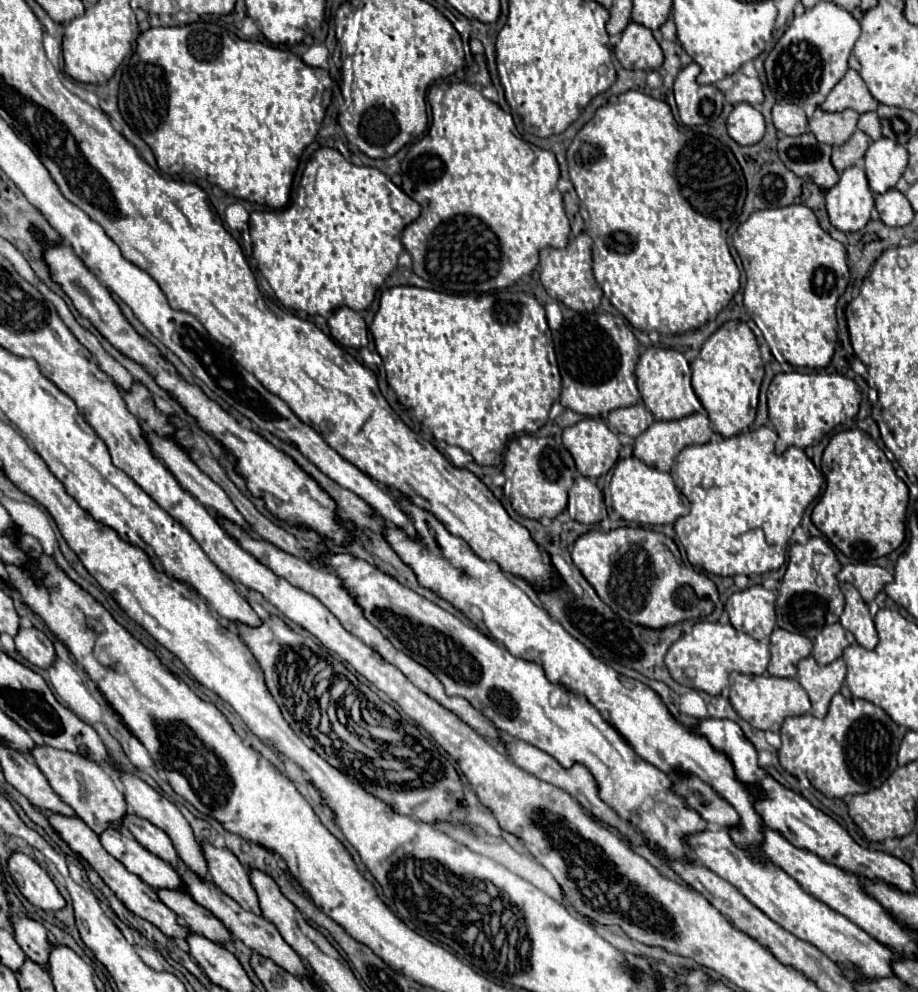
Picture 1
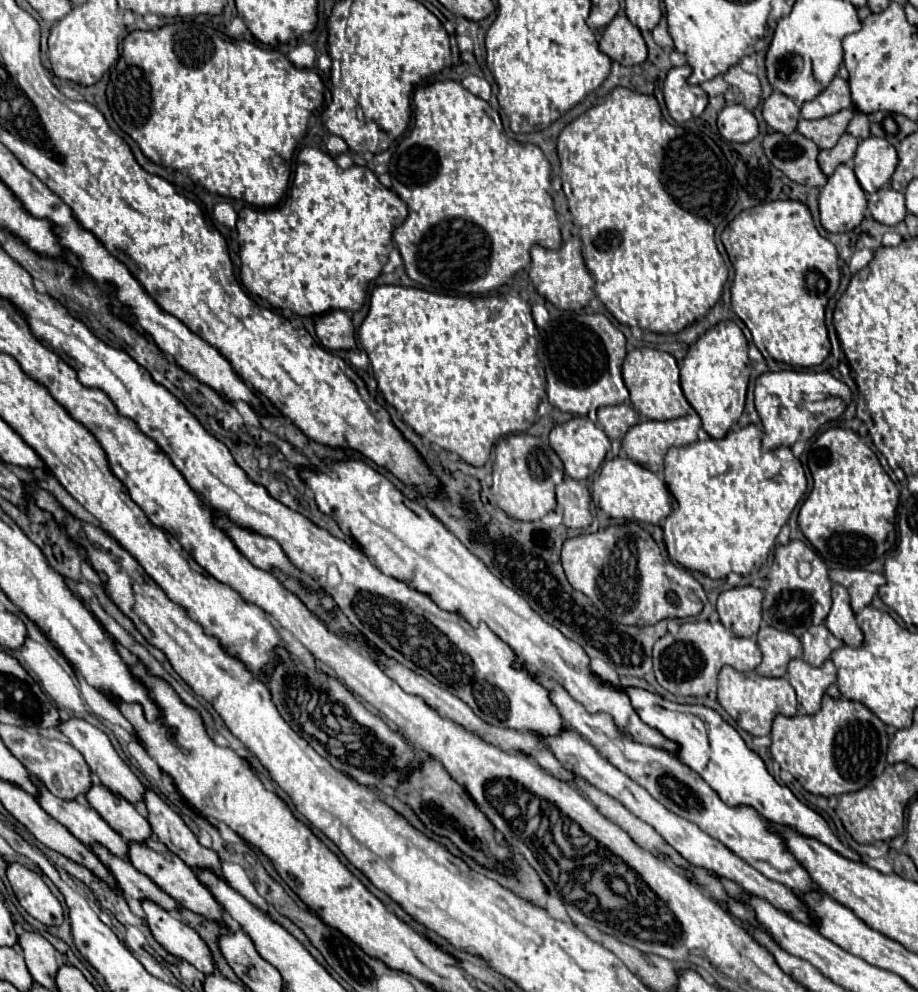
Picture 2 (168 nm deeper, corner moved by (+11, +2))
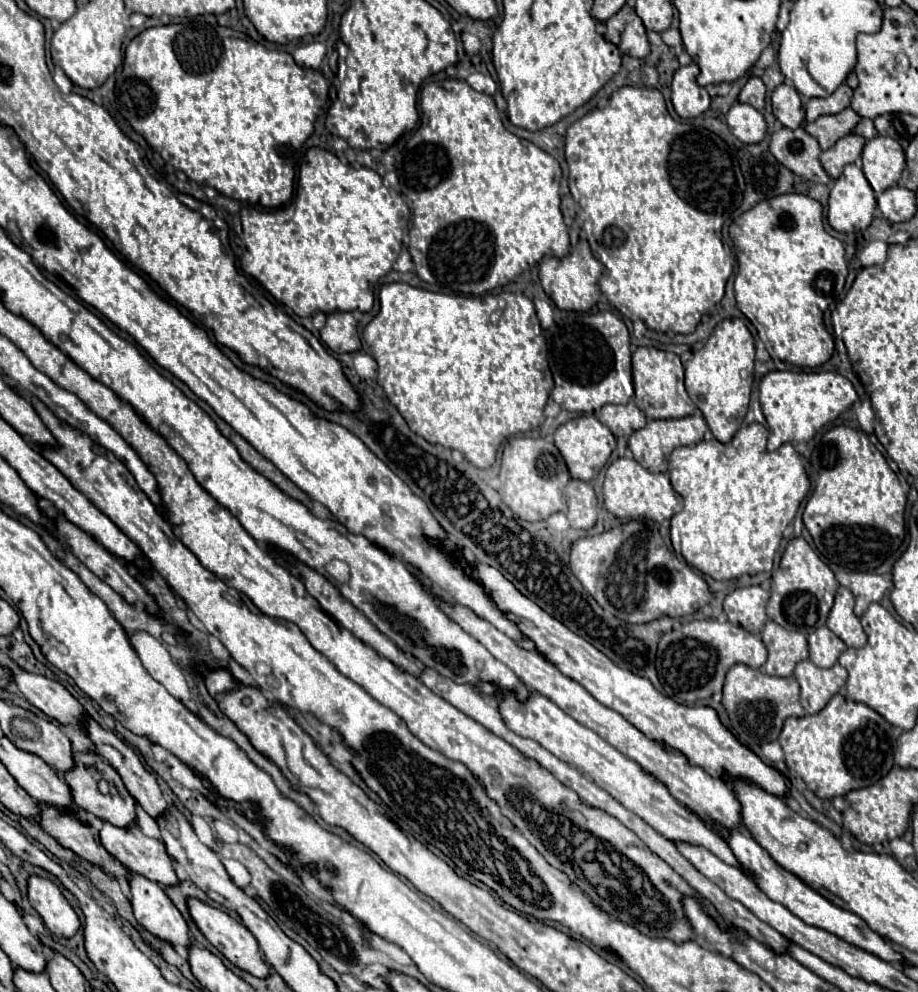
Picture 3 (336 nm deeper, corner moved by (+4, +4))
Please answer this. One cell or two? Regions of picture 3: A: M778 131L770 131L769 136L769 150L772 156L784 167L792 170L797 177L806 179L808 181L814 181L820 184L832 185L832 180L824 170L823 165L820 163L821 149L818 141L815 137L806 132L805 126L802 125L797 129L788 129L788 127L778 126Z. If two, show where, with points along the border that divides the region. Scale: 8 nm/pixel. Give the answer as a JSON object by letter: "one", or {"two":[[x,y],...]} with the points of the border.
{"A":"one"}

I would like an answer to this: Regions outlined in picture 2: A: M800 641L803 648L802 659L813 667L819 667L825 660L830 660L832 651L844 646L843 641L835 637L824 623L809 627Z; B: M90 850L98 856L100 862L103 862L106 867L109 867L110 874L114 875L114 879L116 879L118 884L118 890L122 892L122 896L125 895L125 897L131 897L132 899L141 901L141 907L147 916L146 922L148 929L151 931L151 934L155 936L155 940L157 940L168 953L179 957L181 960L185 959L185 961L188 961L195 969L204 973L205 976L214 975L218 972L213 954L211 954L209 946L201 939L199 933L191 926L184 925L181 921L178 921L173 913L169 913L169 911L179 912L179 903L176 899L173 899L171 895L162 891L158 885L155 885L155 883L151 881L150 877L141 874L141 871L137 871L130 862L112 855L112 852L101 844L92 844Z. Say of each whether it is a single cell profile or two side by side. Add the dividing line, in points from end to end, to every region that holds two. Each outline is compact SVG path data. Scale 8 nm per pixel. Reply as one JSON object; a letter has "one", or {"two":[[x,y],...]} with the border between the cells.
{"A":"one","B":{"two":[[141,901],[143,899],[151,899],[168,911]]}}

